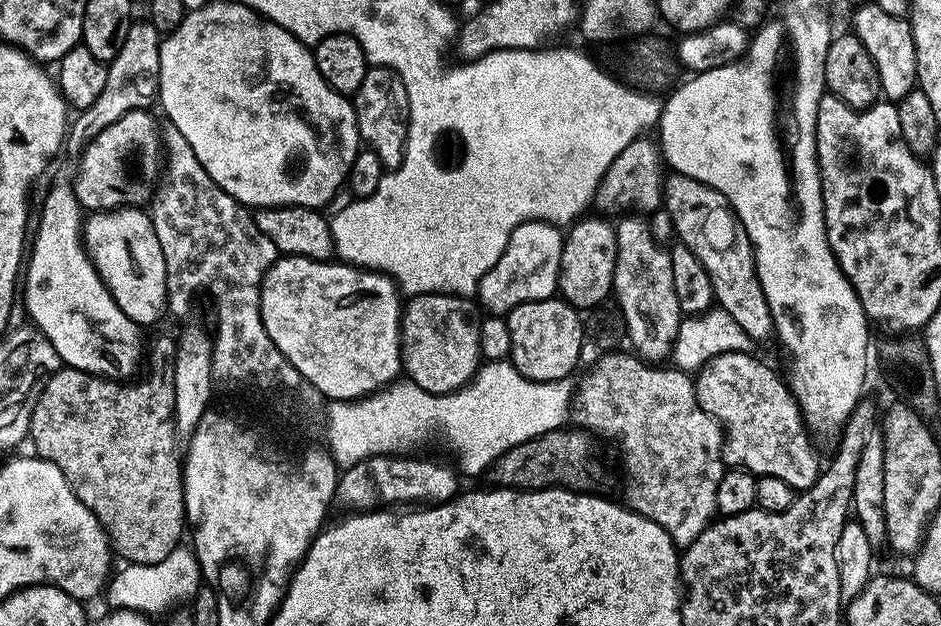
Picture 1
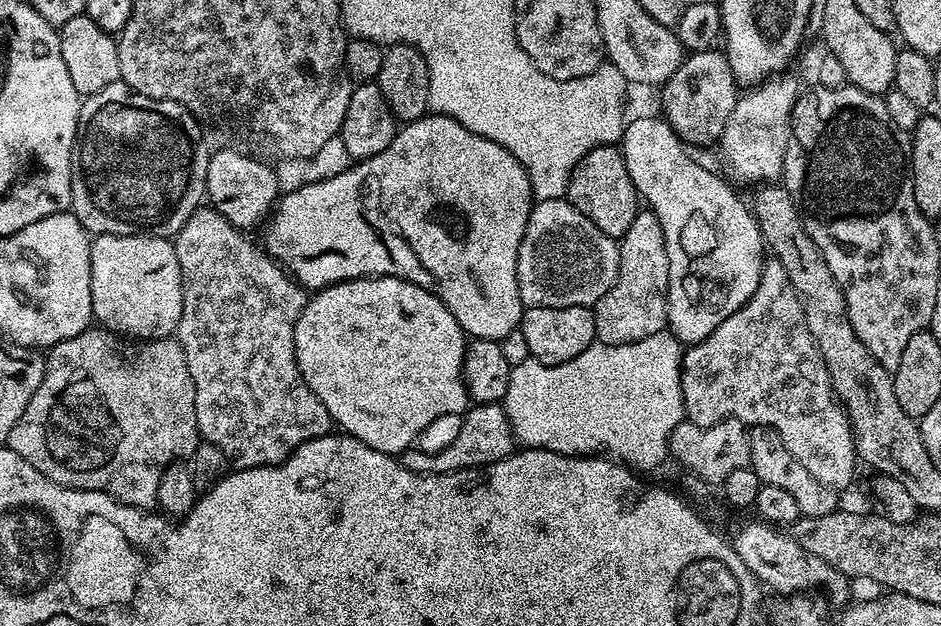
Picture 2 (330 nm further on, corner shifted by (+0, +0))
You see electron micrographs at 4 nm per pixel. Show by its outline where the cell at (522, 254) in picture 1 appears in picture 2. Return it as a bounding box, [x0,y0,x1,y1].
[518,199,619,308]

